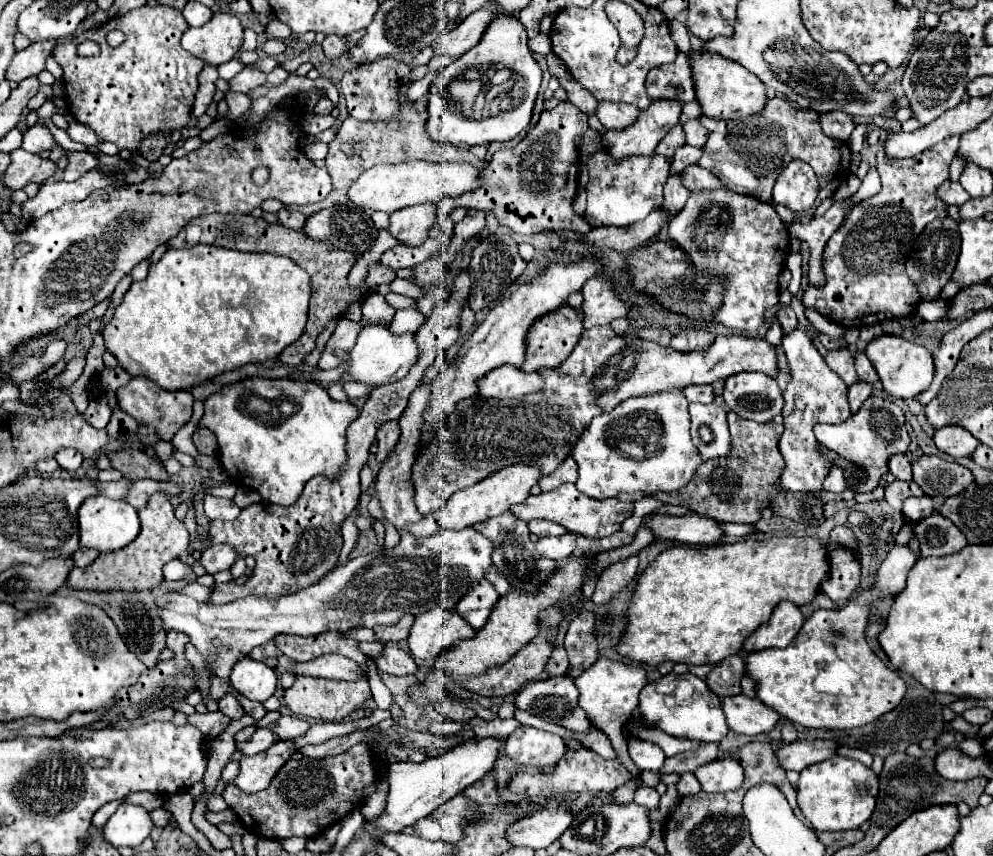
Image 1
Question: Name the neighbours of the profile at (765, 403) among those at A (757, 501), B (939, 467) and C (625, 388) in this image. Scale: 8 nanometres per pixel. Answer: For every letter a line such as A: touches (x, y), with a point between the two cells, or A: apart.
A: touches (749, 418)
B: apart
C: touches (748, 371)

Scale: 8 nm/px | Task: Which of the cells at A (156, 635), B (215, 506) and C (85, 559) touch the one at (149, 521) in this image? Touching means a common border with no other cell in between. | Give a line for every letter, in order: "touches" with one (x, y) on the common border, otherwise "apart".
A: touches (128, 590)
B: apart
C: touches (89, 564)

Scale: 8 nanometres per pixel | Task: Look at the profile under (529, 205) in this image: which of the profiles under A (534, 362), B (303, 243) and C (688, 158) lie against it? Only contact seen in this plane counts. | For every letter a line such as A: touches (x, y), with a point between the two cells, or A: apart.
A: apart
B: touches (387, 266)
C: apart

